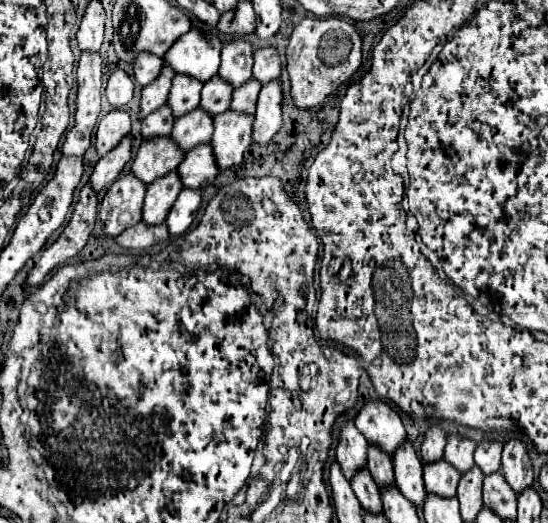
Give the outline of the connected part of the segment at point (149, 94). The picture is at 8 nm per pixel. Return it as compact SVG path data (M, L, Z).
M163 61L163 71L159 73L159 79L155 79L155 83L151 83L151 87L143 89L139 119L145 119L145 115L149 115L151 111L155 111L163 103L167 103L167 95L171 91L171 79L173 77L175 77L175 71L171 71L167 67L167 63Z

